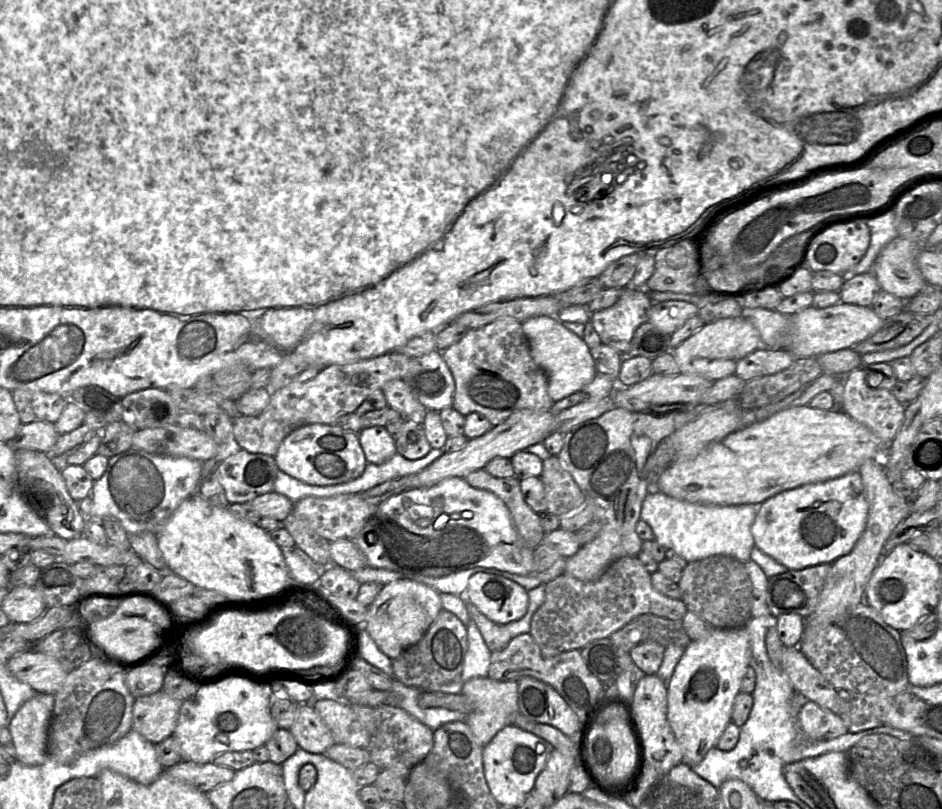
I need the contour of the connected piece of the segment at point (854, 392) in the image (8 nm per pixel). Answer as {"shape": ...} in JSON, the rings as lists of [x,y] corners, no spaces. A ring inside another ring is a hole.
{"shape":[[[863,367],[857,368],[844,378],[842,410],[887,444],[894,440],[905,418],[905,405],[900,403],[890,390],[870,387]]]}

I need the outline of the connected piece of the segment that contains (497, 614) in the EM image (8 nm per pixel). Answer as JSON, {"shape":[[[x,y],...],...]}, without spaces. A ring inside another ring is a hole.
{"shape":[[[486,573],[472,575],[465,592],[467,602],[498,625],[518,621],[528,611],[528,592],[514,581]]]}

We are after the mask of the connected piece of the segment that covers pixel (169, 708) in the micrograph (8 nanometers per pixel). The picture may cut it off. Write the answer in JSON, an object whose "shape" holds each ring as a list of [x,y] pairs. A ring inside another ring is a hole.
{"shape":[[[163,690],[135,699],[132,730],[138,732],[146,740],[155,745],[173,735],[183,701],[172,698]]]}

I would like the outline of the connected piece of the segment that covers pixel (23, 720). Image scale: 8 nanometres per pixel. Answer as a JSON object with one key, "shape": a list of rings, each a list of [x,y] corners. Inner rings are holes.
{"shape":[[[39,692],[26,701],[8,722],[18,762],[38,766],[47,760],[54,704],[55,695]]]}

